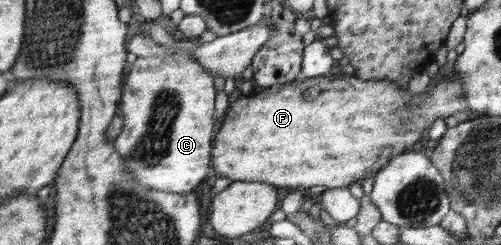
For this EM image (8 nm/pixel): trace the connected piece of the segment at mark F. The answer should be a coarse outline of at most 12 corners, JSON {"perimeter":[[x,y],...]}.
{"perimeter":[[324,75],[235,95],[213,177],[348,187],[470,112]]}

